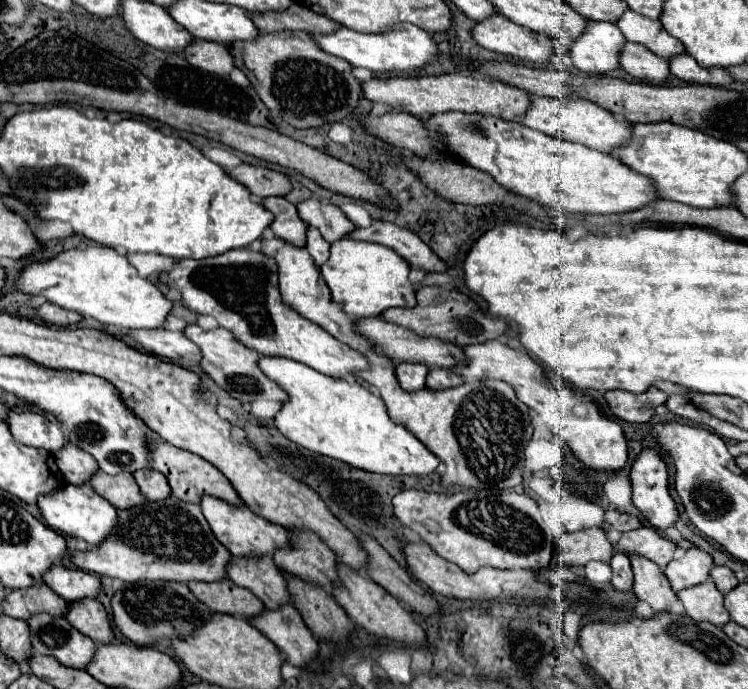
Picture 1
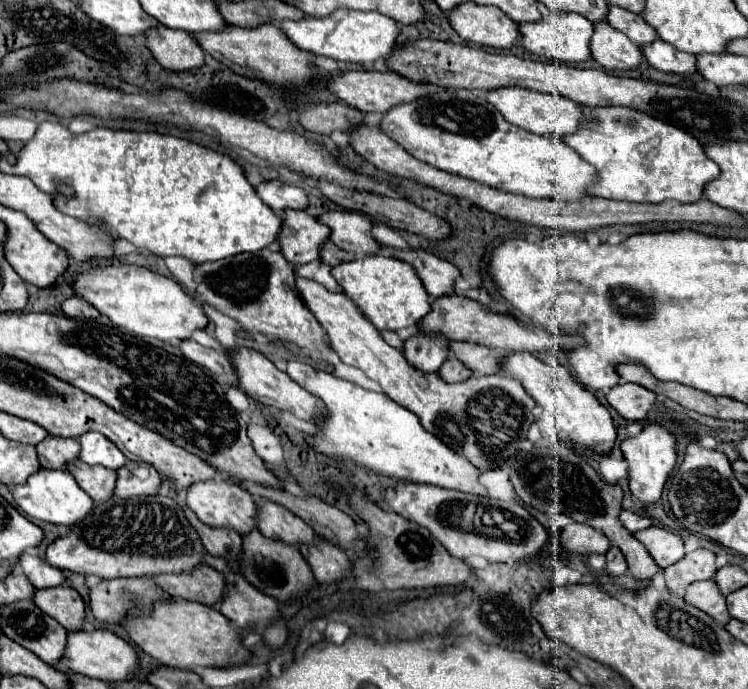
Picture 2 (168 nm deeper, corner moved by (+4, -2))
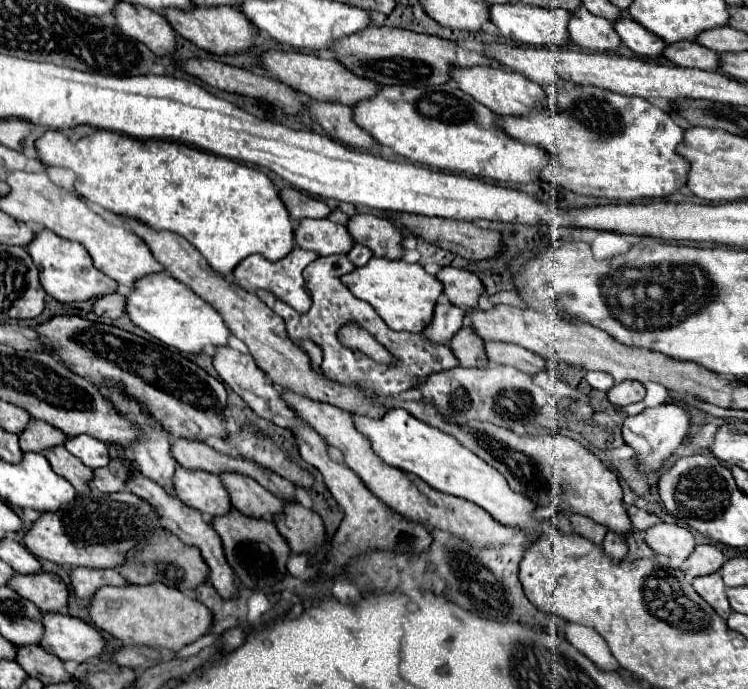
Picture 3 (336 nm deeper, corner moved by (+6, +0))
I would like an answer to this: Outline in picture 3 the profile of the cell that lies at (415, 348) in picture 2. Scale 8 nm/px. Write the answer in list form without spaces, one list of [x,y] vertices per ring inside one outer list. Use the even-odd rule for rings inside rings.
[[[442,295],[442,299],[436,303],[434,317],[424,327],[422,335],[432,343],[436,341],[436,345],[448,345],[448,341],[462,327],[462,323],[464,323],[464,309],[448,303],[448,299],[444,299]]]

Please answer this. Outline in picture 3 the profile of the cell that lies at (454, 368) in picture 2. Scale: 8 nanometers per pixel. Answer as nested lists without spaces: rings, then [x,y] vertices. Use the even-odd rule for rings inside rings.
[[[464,325],[450,341],[450,349],[456,355],[462,367],[486,367],[488,359],[484,357],[484,343],[468,325]]]

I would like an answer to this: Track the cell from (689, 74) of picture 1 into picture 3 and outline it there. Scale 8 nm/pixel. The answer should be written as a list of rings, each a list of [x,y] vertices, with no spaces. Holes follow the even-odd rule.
[[[626,11],[624,17],[614,23],[614,29],[624,45],[628,45],[634,53],[642,57],[662,57],[664,49],[668,47],[666,41],[660,41],[660,37],[656,37],[654,33],[648,33],[648,29],[644,29],[642,25],[636,25],[636,21],[632,21]]]

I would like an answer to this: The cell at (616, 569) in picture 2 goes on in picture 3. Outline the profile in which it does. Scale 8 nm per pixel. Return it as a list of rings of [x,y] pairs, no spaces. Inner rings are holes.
[[[612,531],[606,533],[606,539],[604,539],[602,547],[604,547],[604,553],[614,561],[622,561],[626,557],[626,553],[628,553],[626,539],[622,535],[618,535],[618,533],[612,533]]]

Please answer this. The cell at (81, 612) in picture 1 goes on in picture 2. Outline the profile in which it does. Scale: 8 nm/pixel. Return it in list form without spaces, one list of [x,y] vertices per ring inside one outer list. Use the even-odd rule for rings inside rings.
[[[58,585],[48,589],[36,589],[32,599],[46,615],[54,617],[66,631],[78,631],[84,623],[86,605],[76,589],[70,585]]]

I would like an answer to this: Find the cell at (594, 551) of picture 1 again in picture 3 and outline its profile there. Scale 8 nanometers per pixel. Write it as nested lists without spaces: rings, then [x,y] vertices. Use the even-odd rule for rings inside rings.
[[[570,515],[570,525],[572,525],[572,531],[574,531],[576,535],[580,535],[580,537],[596,543],[596,545],[602,545],[602,541],[604,541],[604,537],[606,537],[606,529],[604,529],[600,523],[588,519],[588,517]]]

